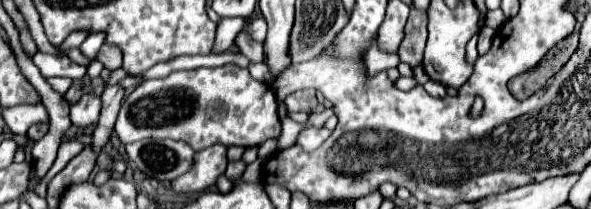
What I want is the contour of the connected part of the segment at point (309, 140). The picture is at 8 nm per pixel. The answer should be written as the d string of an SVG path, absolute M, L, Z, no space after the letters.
M326 127L322 129L306 129L300 133L298 143L304 147L304 151L314 151L318 149L326 139L330 137L330 131Z

